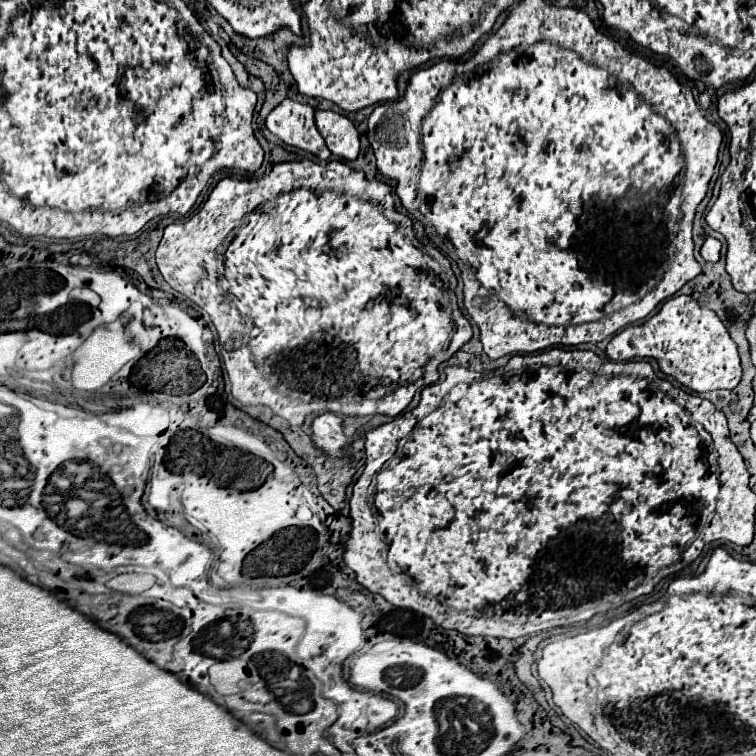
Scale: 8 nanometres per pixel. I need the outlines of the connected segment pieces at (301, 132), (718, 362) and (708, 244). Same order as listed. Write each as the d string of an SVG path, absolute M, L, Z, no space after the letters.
M286 98L266 118L266 128L284 144L328 160L332 154L314 124L314 108Z
M692 296L670 298L668 302L664 302L660 312L654 314L652 318L648 318L646 322L628 326L622 332L614 334L606 346L606 356L610 360L618 360L618 362L626 362L632 358L656 358L660 364L660 370L666 376L676 378L682 386L686 386L688 390L698 392L698 394L710 392L710 390L720 390L720 388L734 390L742 378L742 364L740 364L738 346L730 338L726 324L710 308L700 306Z
M708 236L706 242L702 244L700 254L702 254L702 258L708 260L708 262L718 262L718 260L720 260L720 240Z

